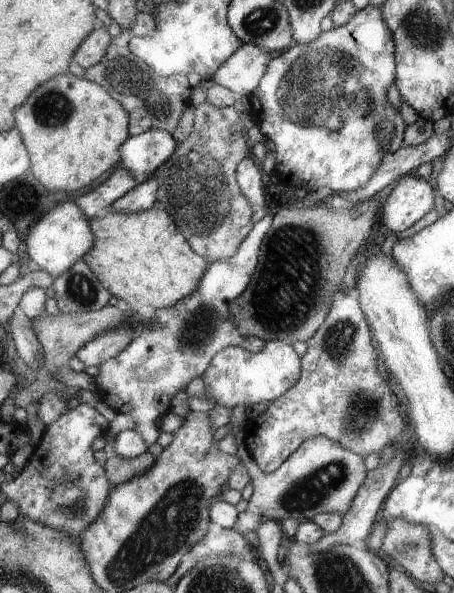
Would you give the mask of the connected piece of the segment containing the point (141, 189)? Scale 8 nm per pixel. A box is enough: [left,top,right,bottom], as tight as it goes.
[111,177,161,212]

